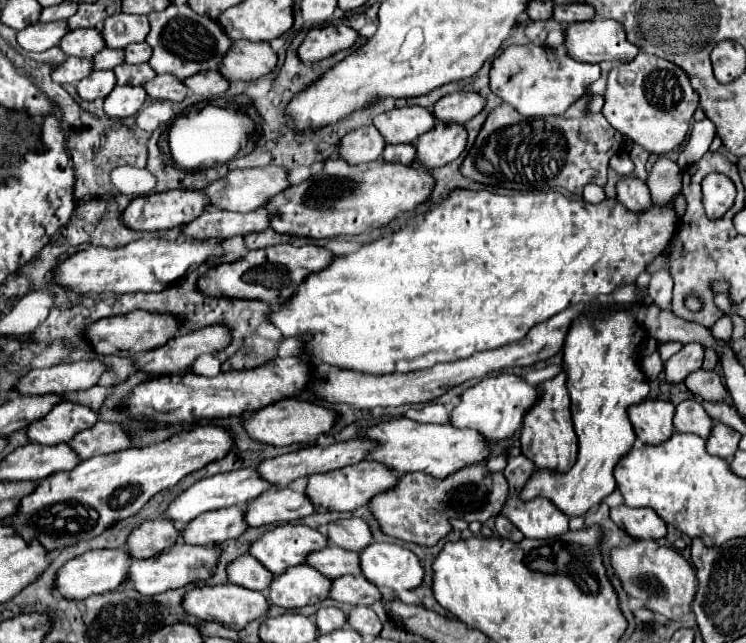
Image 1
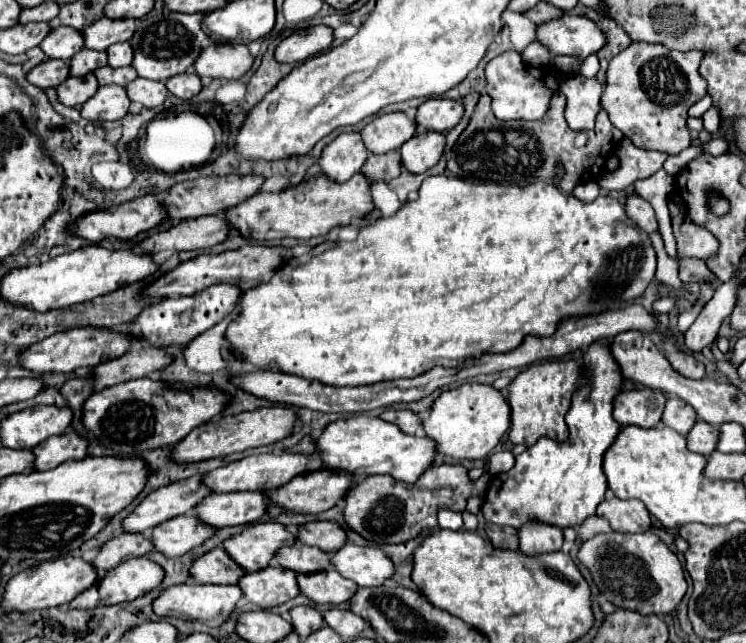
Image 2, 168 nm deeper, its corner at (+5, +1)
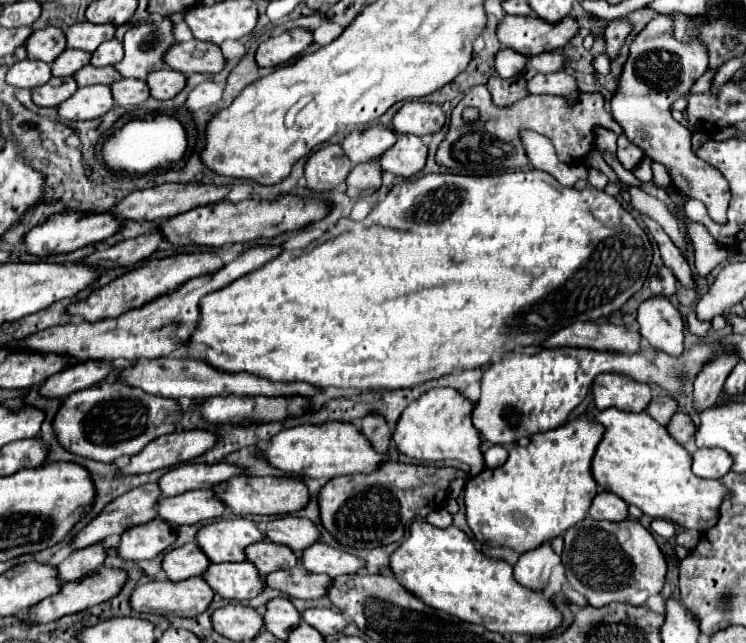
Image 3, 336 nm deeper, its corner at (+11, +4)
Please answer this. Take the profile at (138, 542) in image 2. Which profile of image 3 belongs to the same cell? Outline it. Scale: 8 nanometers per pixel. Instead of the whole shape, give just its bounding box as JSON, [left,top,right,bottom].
[58,543,108,583]

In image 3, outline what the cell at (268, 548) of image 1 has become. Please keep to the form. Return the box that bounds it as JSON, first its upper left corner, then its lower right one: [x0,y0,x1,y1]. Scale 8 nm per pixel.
[198,519,266,563]

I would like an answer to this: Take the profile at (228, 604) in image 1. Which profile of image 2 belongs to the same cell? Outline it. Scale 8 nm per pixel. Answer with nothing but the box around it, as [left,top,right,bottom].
[152,584,242,626]

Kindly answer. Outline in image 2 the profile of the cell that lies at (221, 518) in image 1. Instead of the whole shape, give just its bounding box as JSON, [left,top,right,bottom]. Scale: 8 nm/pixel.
[150,514,214,558]

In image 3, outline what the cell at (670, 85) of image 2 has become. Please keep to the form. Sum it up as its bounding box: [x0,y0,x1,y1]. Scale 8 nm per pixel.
[610,15,730,223]

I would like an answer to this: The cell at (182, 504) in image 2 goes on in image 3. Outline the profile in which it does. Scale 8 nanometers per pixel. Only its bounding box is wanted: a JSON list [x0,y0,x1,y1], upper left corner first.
[74,483,160,549]

